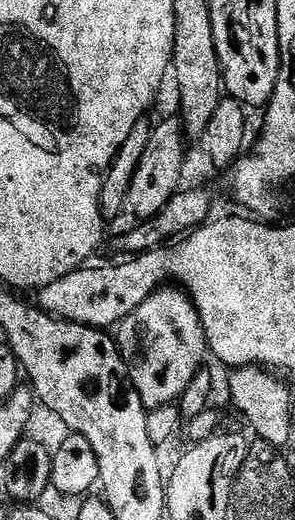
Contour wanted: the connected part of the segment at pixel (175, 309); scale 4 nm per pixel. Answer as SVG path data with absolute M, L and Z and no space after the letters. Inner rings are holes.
M179 287L156 289L153 295L149 295L149 299L145 299L145 303L141 303L141 307L137 307L124 321L119 322L117 344L131 375L131 384L135 386L148 409L178 402L189 383L192 383L193 377L205 365L203 356L206 358L209 353L201 315L195 302Z

